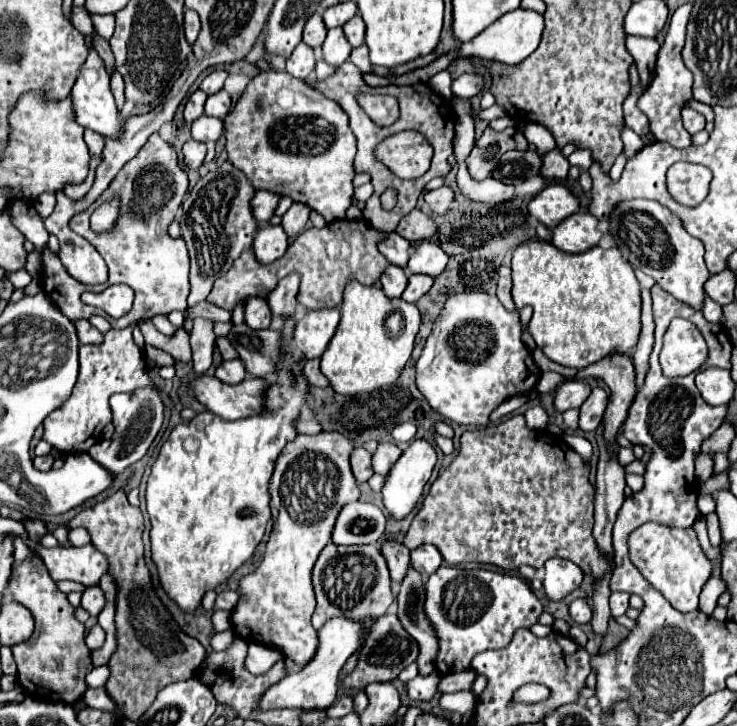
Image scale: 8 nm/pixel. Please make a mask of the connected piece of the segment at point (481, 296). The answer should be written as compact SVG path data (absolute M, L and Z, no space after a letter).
M457 293L447 299L439 317L433 323L433 331L425 341L423 353L417 361L415 385L427 399L427 403L445 419L459 425L485 427L489 423L491 411L505 399L521 393L529 393L541 371L537 369L531 351L521 343L521 323L517 311L505 311L497 297L487 293Z

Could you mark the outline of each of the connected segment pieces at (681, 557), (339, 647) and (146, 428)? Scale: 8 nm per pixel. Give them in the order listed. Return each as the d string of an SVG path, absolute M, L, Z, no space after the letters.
M645 523L629 535L627 545L629 545L631 563L657 591L663 593L663 597L675 609L686 613L698 608L699 596L713 571L713 563L701 551L693 527L679 529L659 523Z
M333 617L319 629L319 645L313 659L299 671L287 675L287 679L269 687L261 699L261 707L267 709L283 709L283 707L299 707L299 709L329 709L337 697L339 689L339 673L345 661L361 647L363 643L365 623L353 621L347 617Z
M143 387L135 389L133 393L115 393L111 397L111 413L113 413L113 425L115 433L109 441L99 441L95 447L91 447L89 455L107 467L113 475L123 473L129 465L137 463L157 437L161 425L163 425L163 399L159 395L159 387Z

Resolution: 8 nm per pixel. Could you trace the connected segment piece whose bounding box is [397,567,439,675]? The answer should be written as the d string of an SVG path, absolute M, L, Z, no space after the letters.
M411 567L411 575L403 579L401 591L397 595L399 603L399 621L407 629L407 633L417 639L419 643L419 673L427 675L435 667L435 655L437 655L437 639L435 633L431 631L431 623L427 623L427 617L423 617L423 599L425 599L425 585L421 575Z

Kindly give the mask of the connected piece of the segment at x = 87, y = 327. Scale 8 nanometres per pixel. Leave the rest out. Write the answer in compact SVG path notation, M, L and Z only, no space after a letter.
M87 319L75 321L75 329L77 329L79 343L83 343L83 345L99 345L103 341L103 335Z

